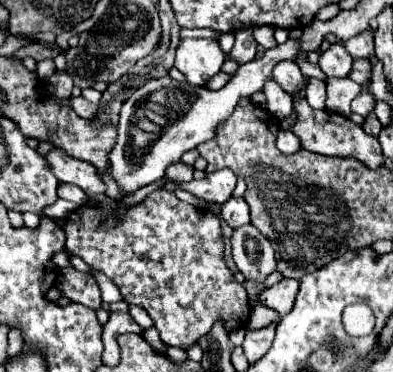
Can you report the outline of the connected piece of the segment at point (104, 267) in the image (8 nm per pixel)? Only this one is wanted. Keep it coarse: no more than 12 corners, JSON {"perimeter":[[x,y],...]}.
{"perimeter":[[169,189],[65,249],[143,307],[165,345],[249,321],[221,221]]}

